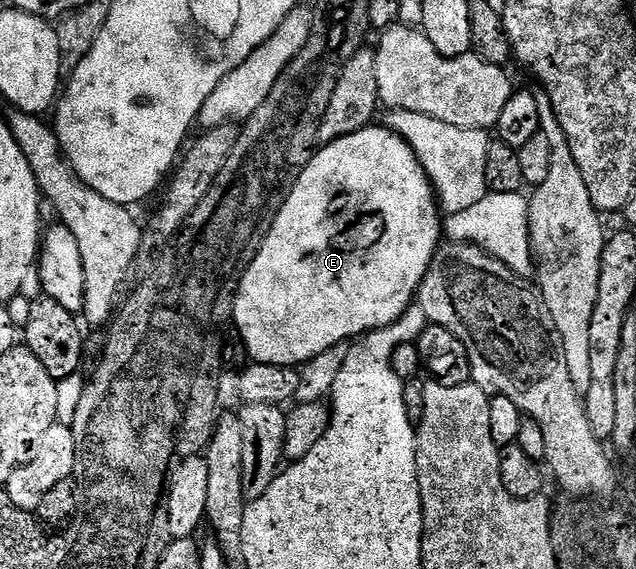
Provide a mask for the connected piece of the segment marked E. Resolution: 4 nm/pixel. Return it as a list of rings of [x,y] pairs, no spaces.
[[[373,124],[362,127],[350,136],[342,136],[338,140],[321,145],[306,164],[300,179],[292,186],[282,208],[276,211],[276,218],[272,221],[272,227],[268,229],[268,235],[262,240],[260,250],[254,256],[250,268],[240,279],[234,307],[234,326],[236,322],[237,328],[240,329],[240,338],[248,349],[249,359],[252,362],[296,368],[326,352],[327,349],[334,348],[335,345],[359,339],[372,330],[380,330],[383,326],[389,326],[391,322],[397,322],[419,295],[422,280],[441,245],[442,211],[438,205],[436,191],[432,189],[428,173],[416,159],[416,153],[410,148],[410,144],[406,144],[404,138],[399,138],[387,125]]]

